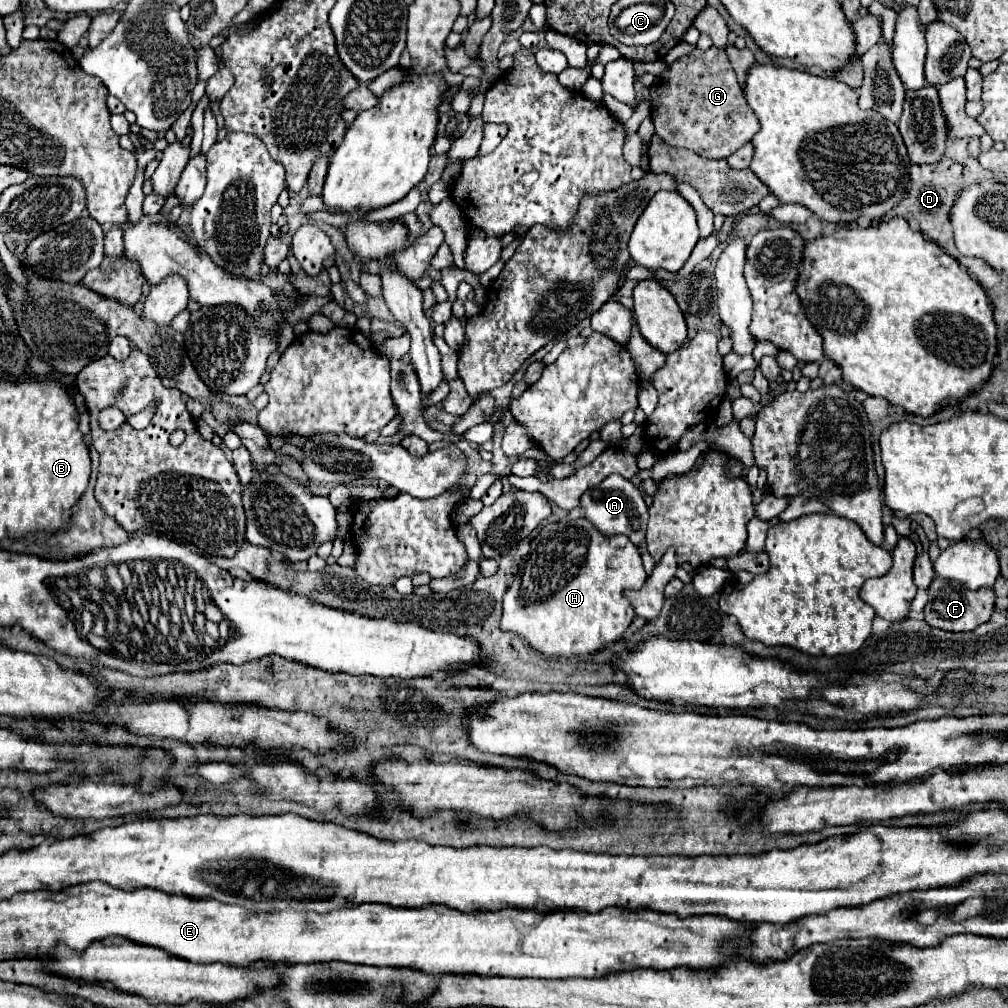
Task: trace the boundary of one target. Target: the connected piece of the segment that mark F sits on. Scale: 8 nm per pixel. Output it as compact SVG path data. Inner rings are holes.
M935 578L929 586L929 600L925 606L925 622L933 628L947 630L947 632L969 632L977 628L979 624L987 622L995 610L995 596L991 588L981 590L967 590L961 588L961 584L949 584L941 578Z

